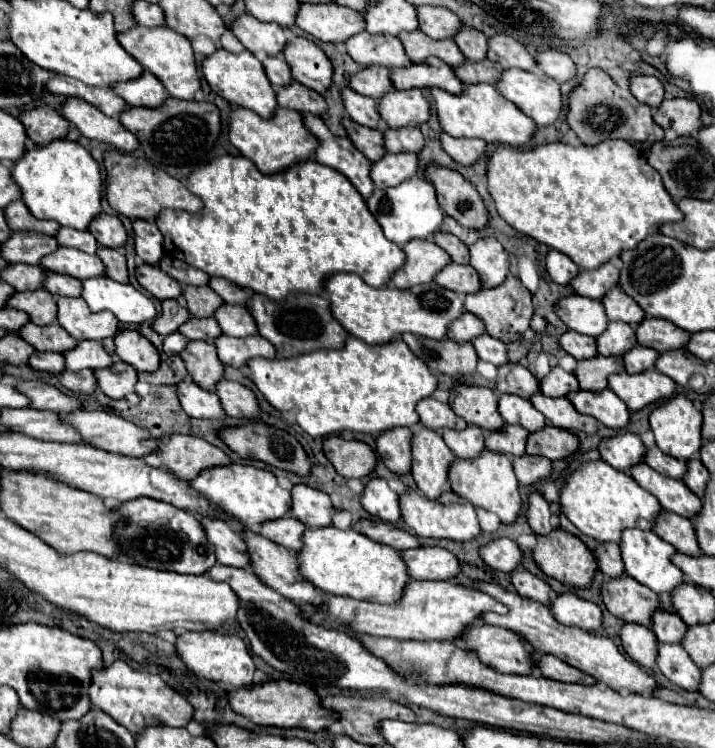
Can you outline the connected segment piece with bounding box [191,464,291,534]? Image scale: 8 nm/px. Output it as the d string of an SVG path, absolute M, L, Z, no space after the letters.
M243 464L219 466L215 470L199 474L199 478L191 480L191 484L195 484L195 490L207 496L211 504L223 508L227 514L237 518L245 528L249 528L255 534L259 534L263 522L283 518L291 510L291 492L281 488L271 472L253 466L243 466Z

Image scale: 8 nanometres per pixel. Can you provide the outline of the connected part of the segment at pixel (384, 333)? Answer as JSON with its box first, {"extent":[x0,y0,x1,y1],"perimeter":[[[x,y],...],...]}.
{"extent":[323,274,463,344],"perimeter":[[[333,274],[325,278],[323,290],[329,298],[333,318],[339,318],[339,324],[345,326],[349,334],[361,338],[367,344],[387,344],[403,332],[443,340],[447,336],[449,322],[459,318],[463,312],[463,296],[441,288],[435,282],[411,286],[407,290],[399,290],[391,284],[371,288],[357,274]]]}

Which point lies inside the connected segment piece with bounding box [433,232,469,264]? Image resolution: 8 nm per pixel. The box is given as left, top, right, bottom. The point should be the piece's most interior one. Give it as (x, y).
(453, 246)

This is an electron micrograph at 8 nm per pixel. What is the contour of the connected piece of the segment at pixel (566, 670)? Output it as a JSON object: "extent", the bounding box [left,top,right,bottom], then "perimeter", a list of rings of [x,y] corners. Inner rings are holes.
{"extent":[539,654,597,686],"perimeter":[[[543,654],[539,658],[539,666],[543,666],[543,670],[539,670],[543,676],[557,680],[557,682],[569,682],[569,684],[585,684],[585,686],[593,686],[597,684],[597,680],[589,674],[583,674],[581,670],[569,666],[567,662],[551,656],[551,654]]]}

